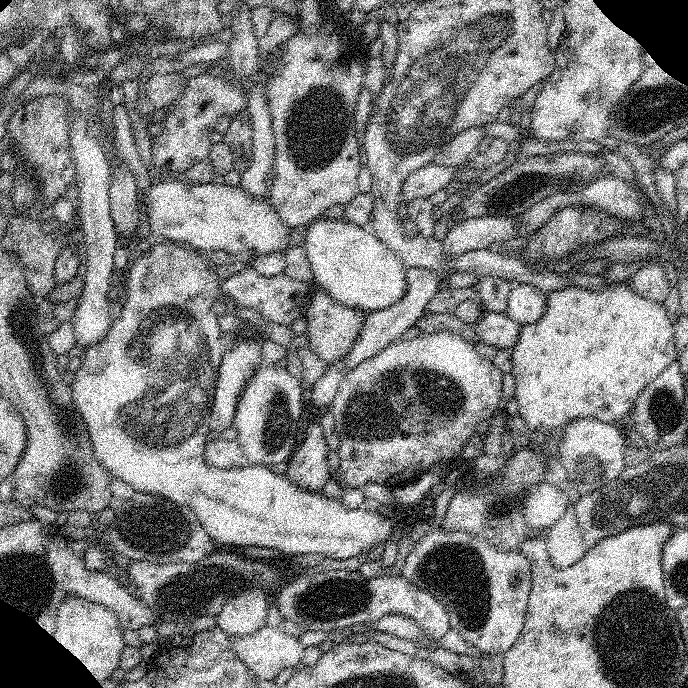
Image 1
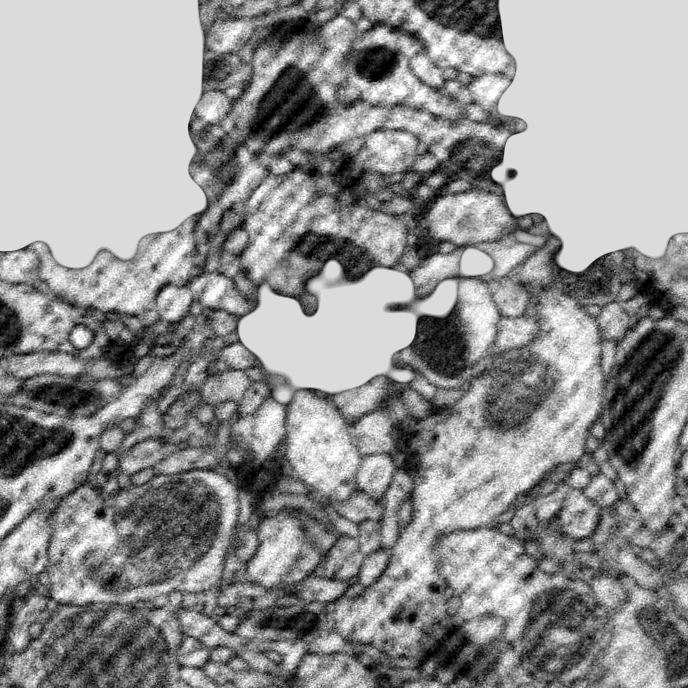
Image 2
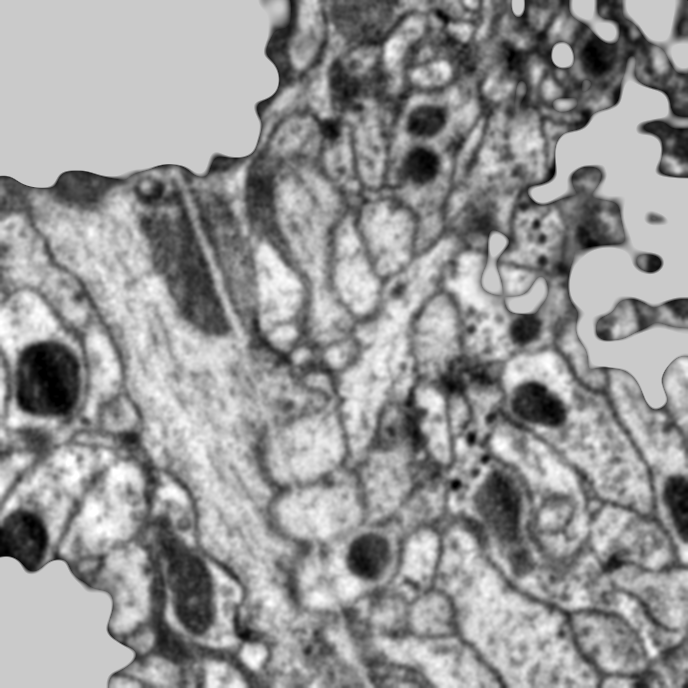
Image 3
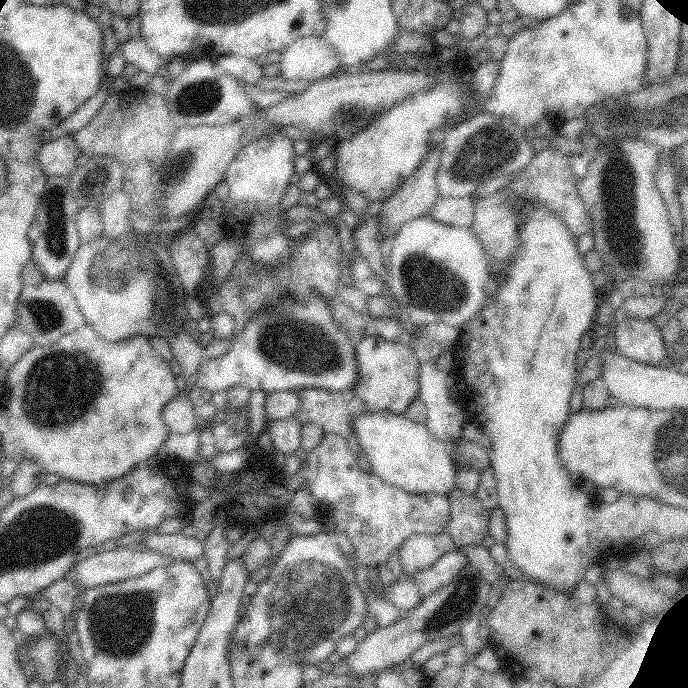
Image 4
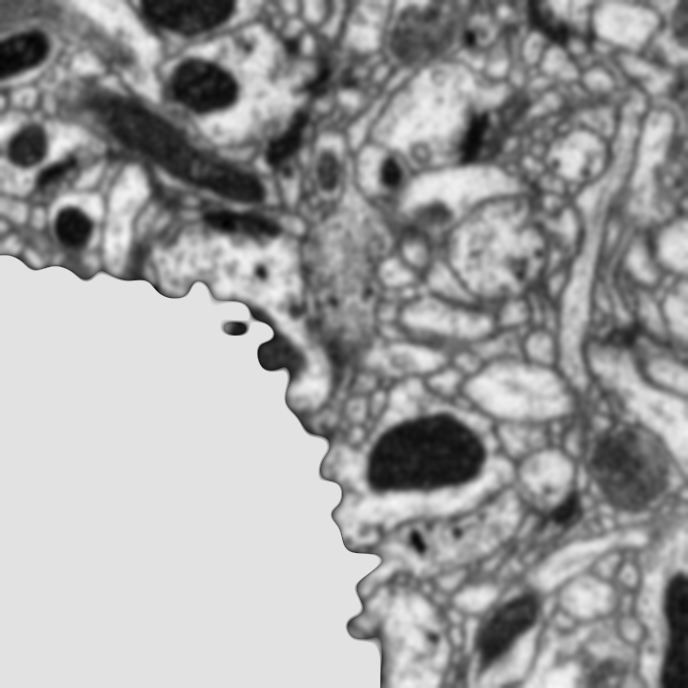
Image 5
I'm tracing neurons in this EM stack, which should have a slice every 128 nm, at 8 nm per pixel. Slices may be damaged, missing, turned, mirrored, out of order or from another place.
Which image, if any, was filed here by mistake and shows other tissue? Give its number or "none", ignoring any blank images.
3

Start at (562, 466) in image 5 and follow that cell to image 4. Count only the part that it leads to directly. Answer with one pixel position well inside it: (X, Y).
(419, 551)

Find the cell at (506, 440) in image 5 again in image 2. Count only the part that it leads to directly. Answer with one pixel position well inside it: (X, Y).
(343, 561)

